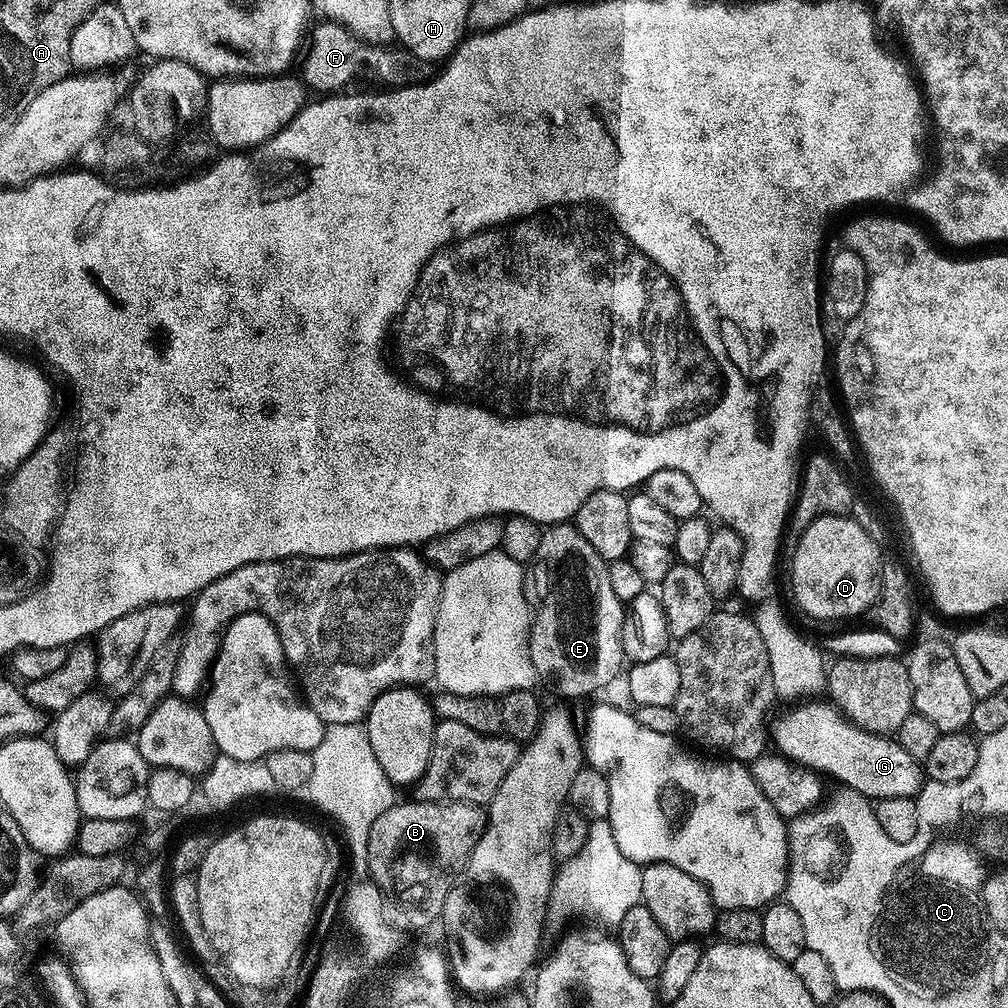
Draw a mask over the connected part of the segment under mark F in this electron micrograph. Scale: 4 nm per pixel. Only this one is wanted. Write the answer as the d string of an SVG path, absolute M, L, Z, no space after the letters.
M323 22L323 23L324 24L318 25L317 28L315 25L315 27L311 29L310 39L307 41L307 44L306 44L306 51L303 53L303 56L302 56L302 64L304 60L304 73L302 73L302 79L305 85L307 85L309 89L311 89L311 91L312 91L312 88L314 91L316 91L316 94L339 93L341 90L347 89L344 87L346 87L347 84L350 83L351 80L355 78L355 76L374 76L376 79L381 80L381 82L384 83L381 85L384 85L384 86L407 86L409 84L427 84L428 81L431 80L434 75L434 64L432 62L419 60L418 57L416 57L414 53L405 50L403 47L385 46L383 44L366 44L357 40L356 37L352 35L352 33L347 32L345 28L342 27L340 24L334 24L331 22Z

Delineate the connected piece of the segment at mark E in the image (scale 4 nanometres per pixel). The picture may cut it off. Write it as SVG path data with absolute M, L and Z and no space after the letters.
M565 522L545 527L542 542L538 542L538 554L530 565L530 604L534 611L532 631L528 633L530 658L536 667L537 677L549 680L564 696L588 696L604 688L625 667L622 650L622 630L626 606L610 587L608 565L582 538L575 523Z

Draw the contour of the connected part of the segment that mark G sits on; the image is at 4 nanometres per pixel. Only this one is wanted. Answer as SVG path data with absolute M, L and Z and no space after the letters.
M806 702L801 706L796 706L793 712L788 712L780 721L775 721L771 729L770 736L774 741L775 751L779 755L786 756L790 760L803 765L805 768L812 769L817 774L829 772L840 781L845 787L852 789L853 792L861 792L869 800L875 802L882 798L915 798L919 796L921 788L926 783L926 777L921 761L906 754L902 750L900 741L892 736L879 736L873 732L867 732L851 724L844 718L844 713L831 703L816 704L820 702Z

